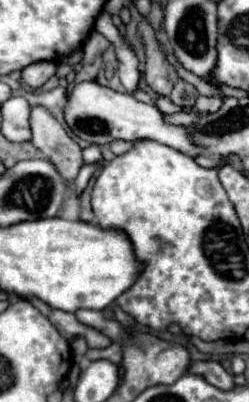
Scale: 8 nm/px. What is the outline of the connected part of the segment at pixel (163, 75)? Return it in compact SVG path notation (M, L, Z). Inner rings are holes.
M146 21L140 23L138 31L142 35L142 41L146 45L146 55L148 55L148 63L146 63L146 71L144 71L146 73L146 83L154 93L168 97L176 79L178 79L178 73L168 63L166 55L160 51L160 47L156 43L156 37L154 37L154 29L150 27L150 23L146 23Z

